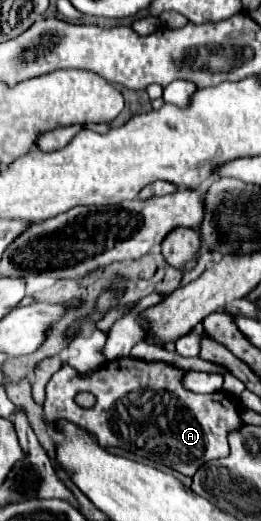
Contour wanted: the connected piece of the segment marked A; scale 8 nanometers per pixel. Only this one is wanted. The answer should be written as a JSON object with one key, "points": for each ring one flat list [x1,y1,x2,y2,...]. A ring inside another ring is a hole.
{"points":[[117,358,83,376,65,362,47,386,45,424,53,428,57,420,73,422,93,434,101,448,123,448,139,458,155,460,185,476,193,476,205,462,229,456,229,434,241,430,245,422,235,396,223,390,213,394,189,392,183,386,185,374,187,370,169,362],[79,392,91,392,97,398,95,406,77,406,75,396]]}

